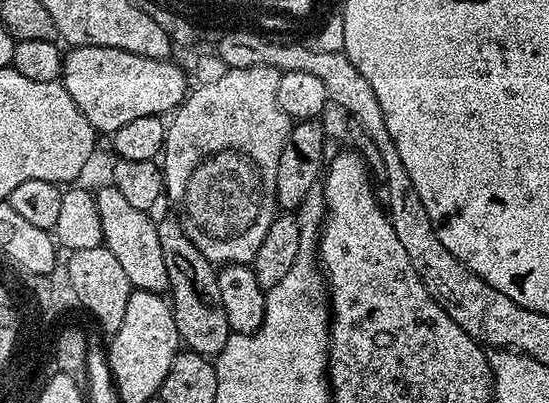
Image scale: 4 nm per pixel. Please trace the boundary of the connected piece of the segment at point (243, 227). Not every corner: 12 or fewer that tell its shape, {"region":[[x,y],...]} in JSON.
{"region":[[230,68],[165,130],[168,199],[214,266],[279,215],[281,73]]}

